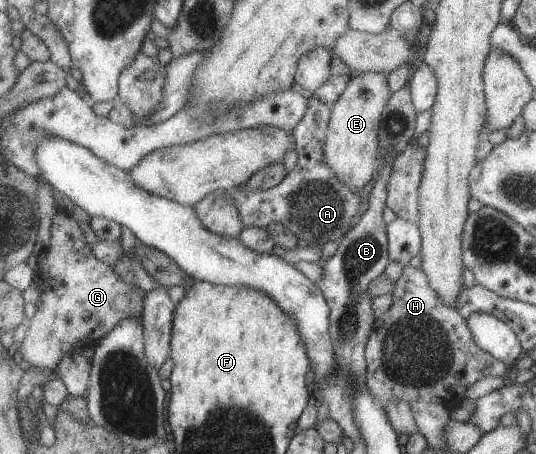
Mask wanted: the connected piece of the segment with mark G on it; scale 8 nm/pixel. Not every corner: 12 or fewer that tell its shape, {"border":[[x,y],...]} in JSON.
{"border":[[53,218],[44,291],[18,351],[57,370],[77,343],[142,316],[147,291]]}

